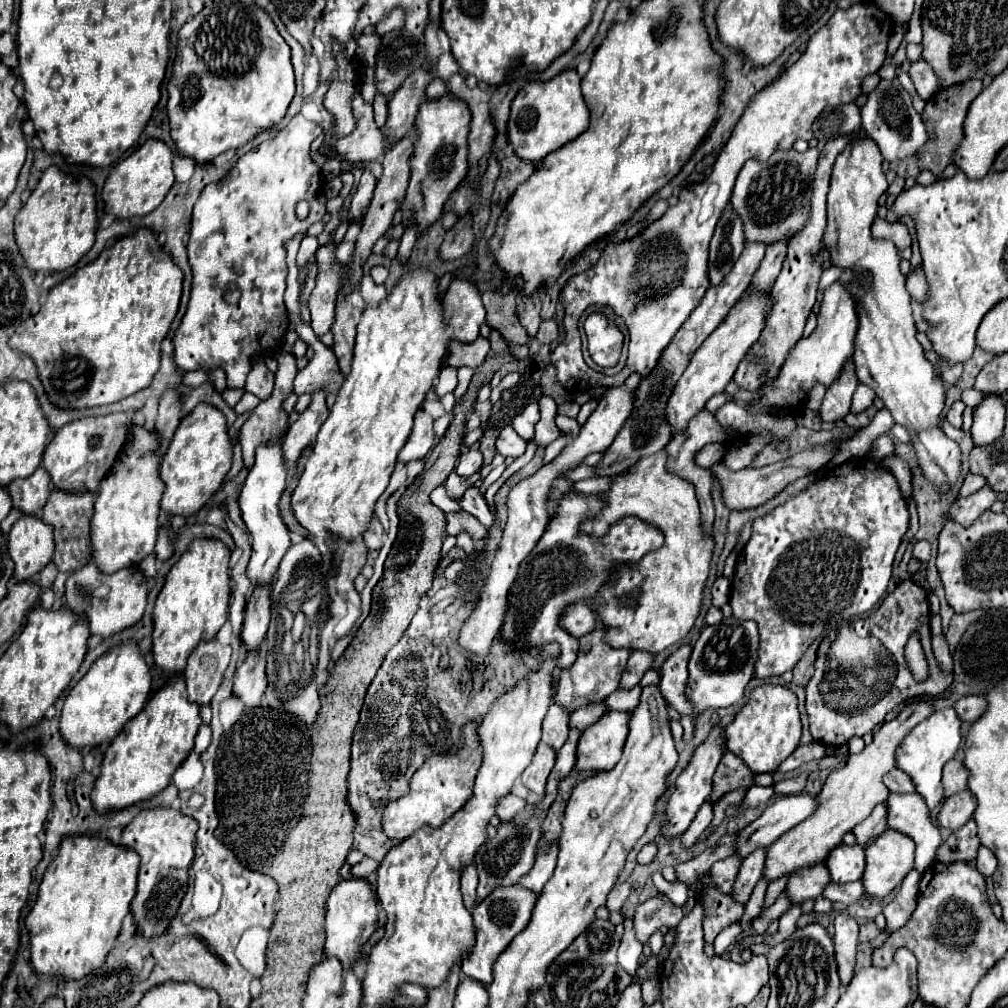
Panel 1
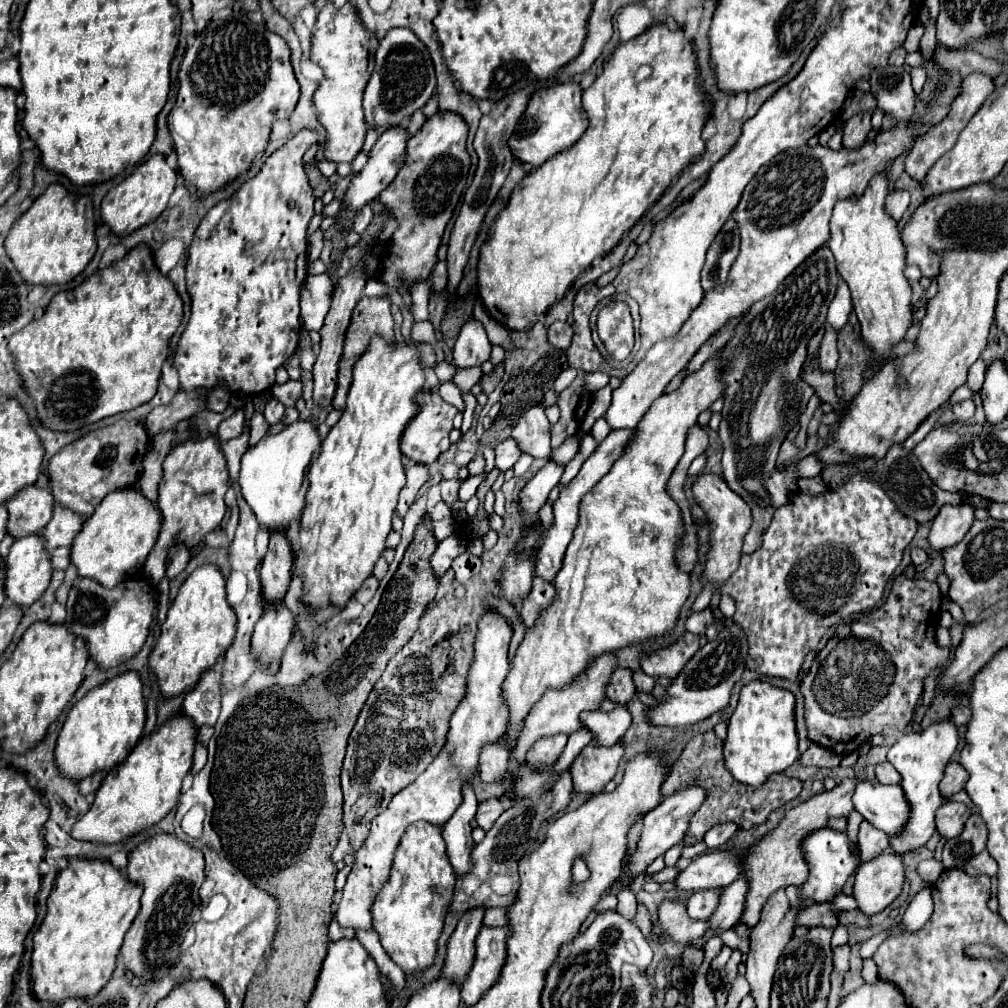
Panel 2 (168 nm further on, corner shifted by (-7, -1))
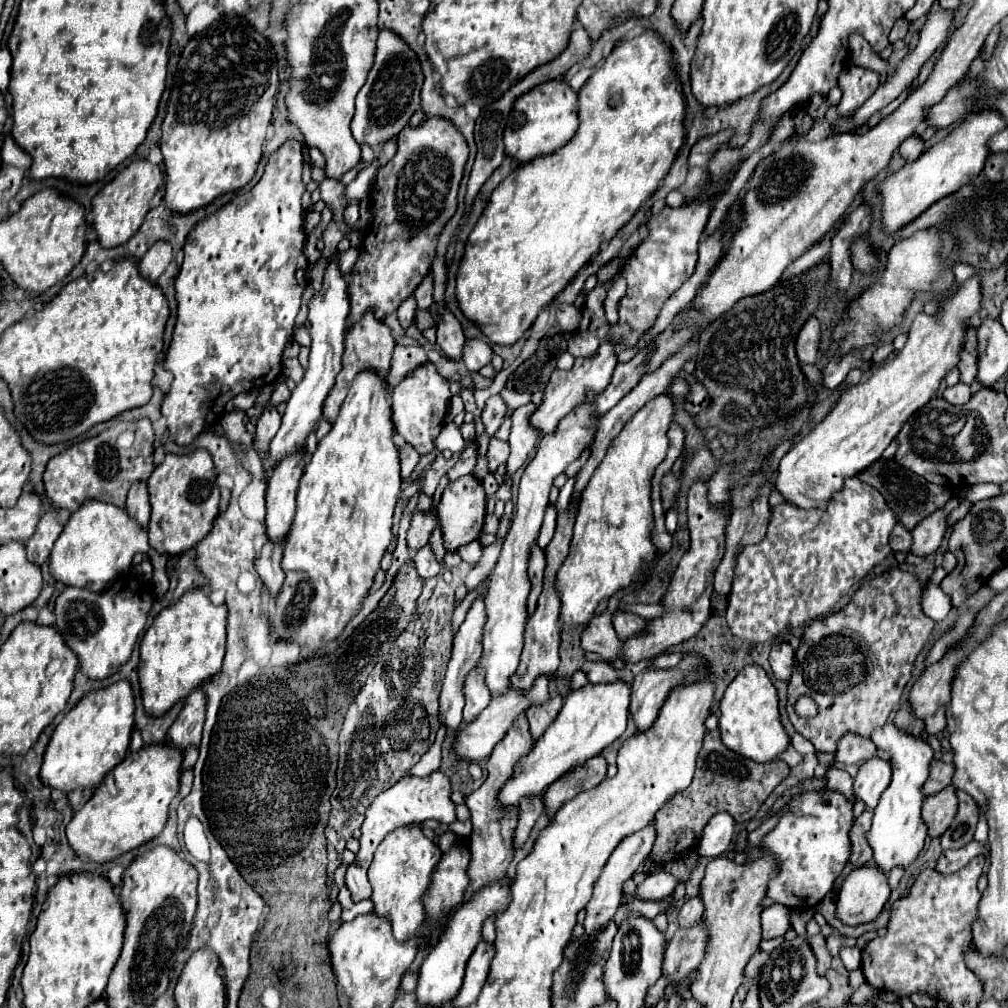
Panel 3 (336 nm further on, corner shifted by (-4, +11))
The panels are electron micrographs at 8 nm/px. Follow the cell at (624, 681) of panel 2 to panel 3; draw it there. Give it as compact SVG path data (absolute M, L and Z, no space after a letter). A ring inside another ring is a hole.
M585 662L581 668L591 684L611 684L617 682L619 674L609 662Z

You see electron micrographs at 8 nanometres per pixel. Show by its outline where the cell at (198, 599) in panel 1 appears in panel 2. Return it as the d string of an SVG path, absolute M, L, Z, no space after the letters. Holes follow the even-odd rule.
M200 566L182 584L172 602L166 622L160 628L160 638L150 652L150 672L156 676L160 696L174 698L194 688L200 676L226 654L236 638L236 614L226 602L226 580L216 566Z

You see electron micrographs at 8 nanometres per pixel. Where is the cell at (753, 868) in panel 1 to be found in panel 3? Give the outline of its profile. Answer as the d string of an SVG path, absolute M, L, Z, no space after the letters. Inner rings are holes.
M703 920L695 922L689 928L677 928L673 934L663 960L663 972L671 976L671 982L679 982L679 978L687 976L695 970L705 956L709 944L709 932Z

